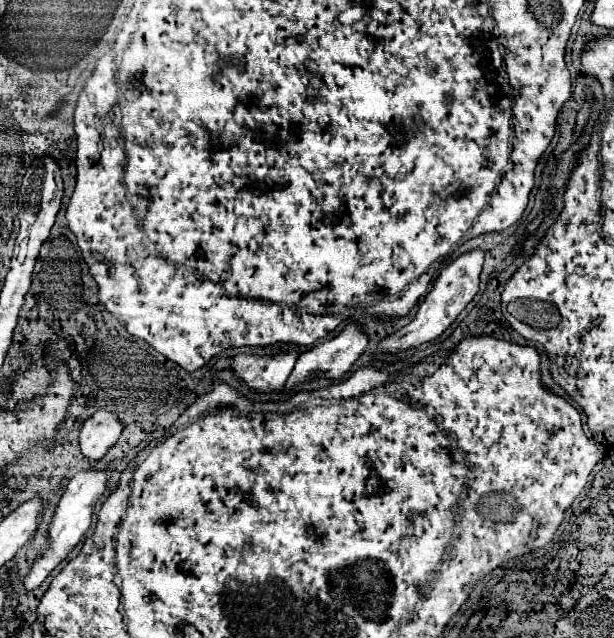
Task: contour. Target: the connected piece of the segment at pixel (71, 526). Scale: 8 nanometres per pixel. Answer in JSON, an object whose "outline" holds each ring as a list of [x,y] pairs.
{"outline":[[[103,467],[103,469],[83,469],[79,471],[67,485],[61,501],[57,503],[57,511],[53,515],[53,521],[49,525],[49,549],[45,555],[37,557],[33,563],[33,569],[29,573],[29,577],[25,579],[25,587],[31,591],[37,585],[43,583],[43,579],[67,557],[67,553],[81,541],[81,537],[89,531],[91,527],[91,517],[93,517],[93,509],[97,505],[97,501],[101,499],[101,495],[107,491],[109,479],[113,475],[113,467]]]}

